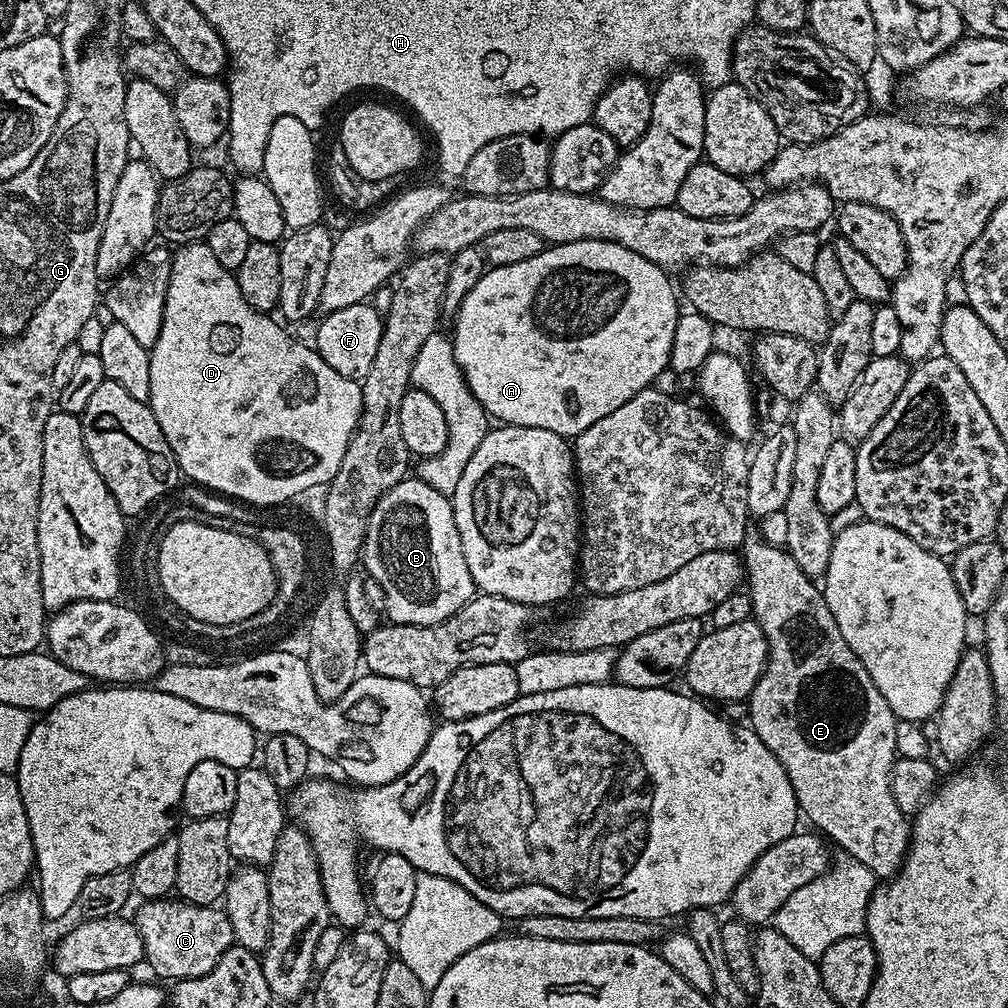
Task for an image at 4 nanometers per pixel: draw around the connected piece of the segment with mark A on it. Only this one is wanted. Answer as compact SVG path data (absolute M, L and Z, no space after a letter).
M579 240L569 244L553 244L545 247L534 258L526 258L526 262L514 262L514 266L501 268L489 267L474 290L462 298L462 306L456 311L450 339L454 358L478 402L493 421L504 426L517 428L541 428L565 438L575 438L582 434L598 418L606 418L606 414L614 414L618 406L630 402L642 390L653 387L655 379L669 367L671 346L674 339L675 326L679 321L681 310L678 303L678 292L672 289L669 273L659 268L654 262L642 258L642 254L634 254L634 250L626 250L626 246L615 244L609 240Z

